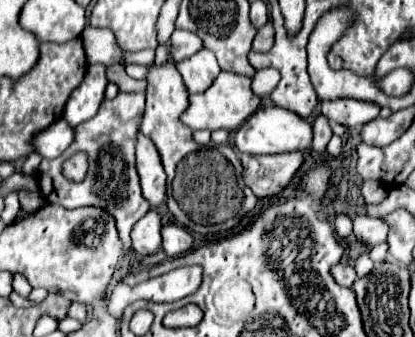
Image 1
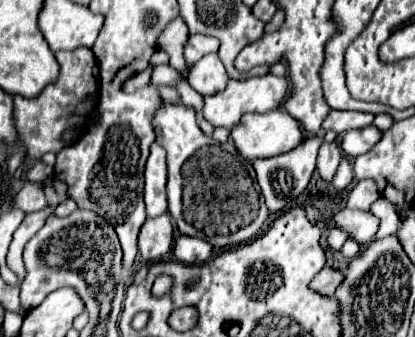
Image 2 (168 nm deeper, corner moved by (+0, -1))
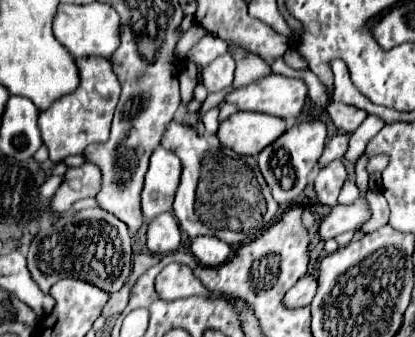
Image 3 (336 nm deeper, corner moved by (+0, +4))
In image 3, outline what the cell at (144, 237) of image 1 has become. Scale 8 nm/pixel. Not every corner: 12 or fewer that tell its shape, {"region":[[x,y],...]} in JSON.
{"region":[[171,212],[147,222],[147,250],[175,252],[181,232]]}

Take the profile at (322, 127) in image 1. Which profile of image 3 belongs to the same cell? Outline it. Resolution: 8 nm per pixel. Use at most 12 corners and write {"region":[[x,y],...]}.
{"region":[[341,160],[319,168],[315,192],[335,206],[347,170]]}

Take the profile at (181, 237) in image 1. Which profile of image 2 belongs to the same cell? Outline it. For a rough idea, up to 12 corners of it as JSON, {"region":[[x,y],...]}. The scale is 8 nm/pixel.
{"region":[[181,235],[173,255],[189,265],[205,263],[213,245]]}

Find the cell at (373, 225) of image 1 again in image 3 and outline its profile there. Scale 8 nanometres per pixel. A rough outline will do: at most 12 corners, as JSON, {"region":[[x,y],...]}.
{"region":[[355,166],[359,198],[335,206],[321,222],[323,240],[357,232],[371,218],[365,200],[369,176]]}

